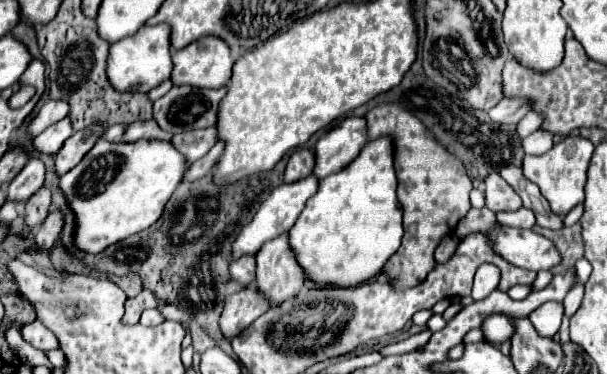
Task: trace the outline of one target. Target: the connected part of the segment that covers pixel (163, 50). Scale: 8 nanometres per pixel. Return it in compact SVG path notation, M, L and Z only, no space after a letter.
M157 24L157 26L143 26L137 30L137 34L123 38L121 42L115 42L109 50L109 60L107 60L107 76L109 82L125 92L149 92L163 80L171 76L173 62L171 62L171 30L169 24Z

